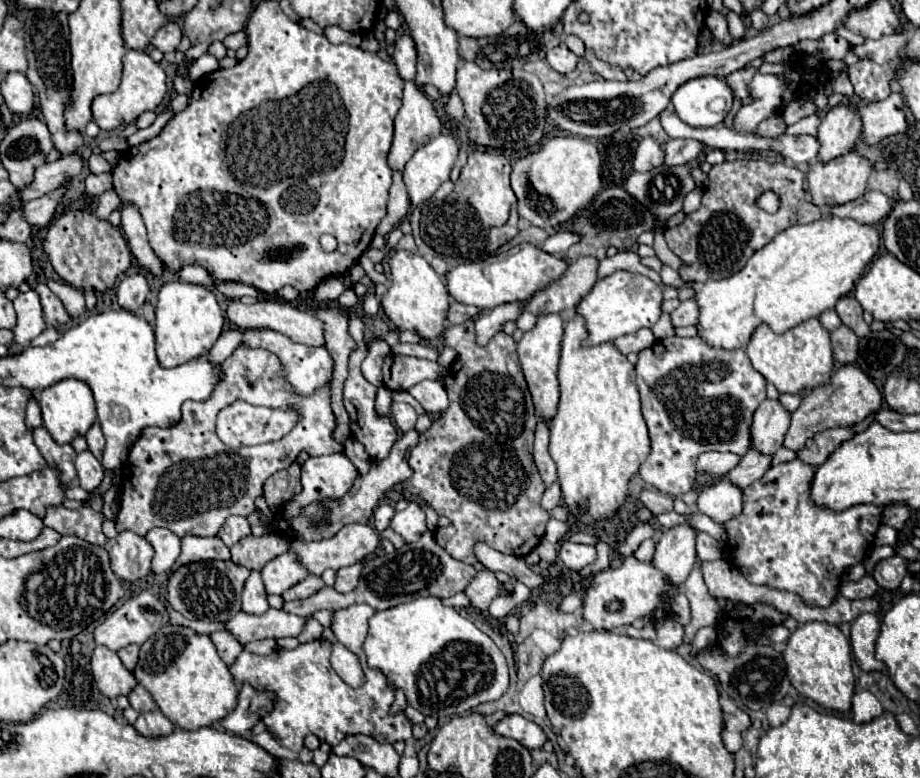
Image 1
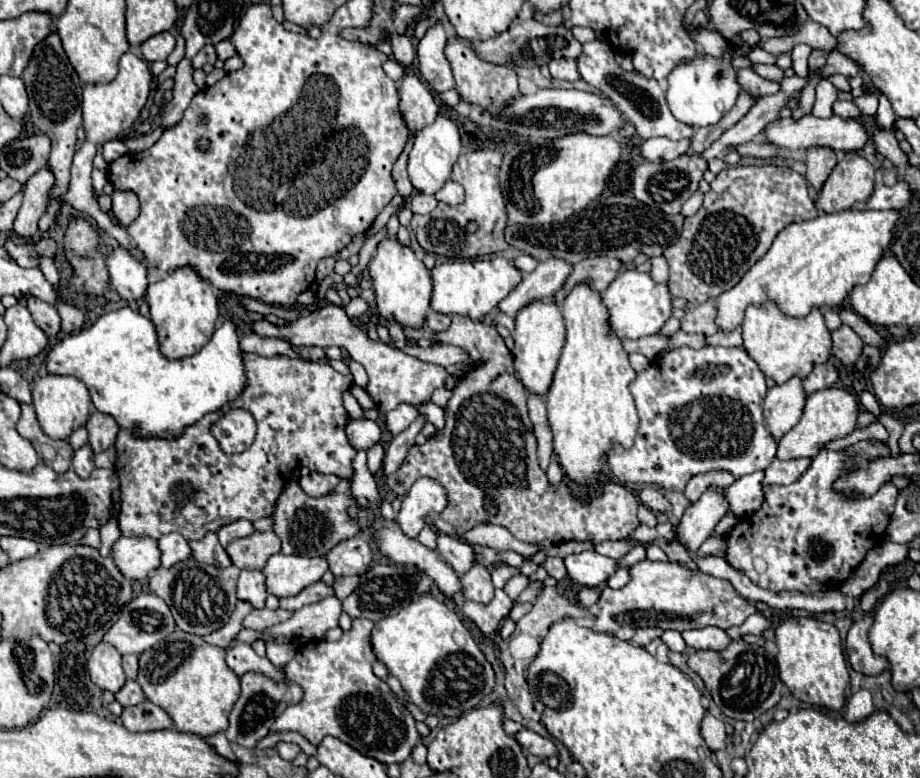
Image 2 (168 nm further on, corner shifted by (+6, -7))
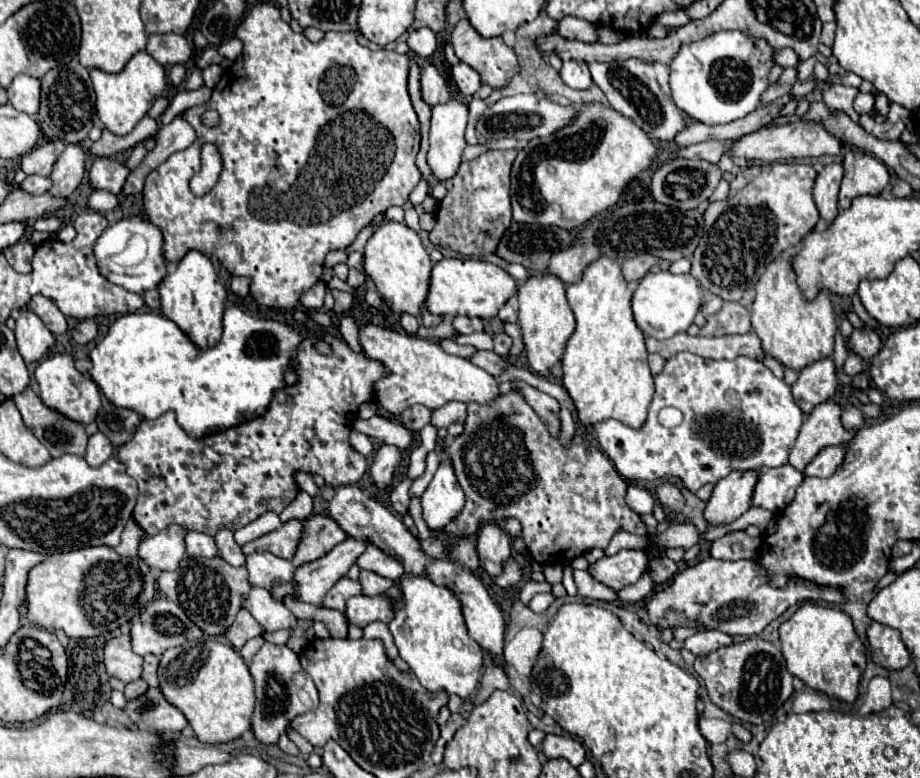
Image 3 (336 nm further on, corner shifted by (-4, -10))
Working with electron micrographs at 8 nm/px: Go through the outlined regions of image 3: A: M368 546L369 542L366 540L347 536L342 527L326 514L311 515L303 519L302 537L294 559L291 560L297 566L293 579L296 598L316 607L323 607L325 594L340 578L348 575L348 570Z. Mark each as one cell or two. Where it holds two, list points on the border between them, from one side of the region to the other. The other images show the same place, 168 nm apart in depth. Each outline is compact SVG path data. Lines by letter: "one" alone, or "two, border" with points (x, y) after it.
A: two, border (347, 537), (334, 545), (325, 554), (297, 567)

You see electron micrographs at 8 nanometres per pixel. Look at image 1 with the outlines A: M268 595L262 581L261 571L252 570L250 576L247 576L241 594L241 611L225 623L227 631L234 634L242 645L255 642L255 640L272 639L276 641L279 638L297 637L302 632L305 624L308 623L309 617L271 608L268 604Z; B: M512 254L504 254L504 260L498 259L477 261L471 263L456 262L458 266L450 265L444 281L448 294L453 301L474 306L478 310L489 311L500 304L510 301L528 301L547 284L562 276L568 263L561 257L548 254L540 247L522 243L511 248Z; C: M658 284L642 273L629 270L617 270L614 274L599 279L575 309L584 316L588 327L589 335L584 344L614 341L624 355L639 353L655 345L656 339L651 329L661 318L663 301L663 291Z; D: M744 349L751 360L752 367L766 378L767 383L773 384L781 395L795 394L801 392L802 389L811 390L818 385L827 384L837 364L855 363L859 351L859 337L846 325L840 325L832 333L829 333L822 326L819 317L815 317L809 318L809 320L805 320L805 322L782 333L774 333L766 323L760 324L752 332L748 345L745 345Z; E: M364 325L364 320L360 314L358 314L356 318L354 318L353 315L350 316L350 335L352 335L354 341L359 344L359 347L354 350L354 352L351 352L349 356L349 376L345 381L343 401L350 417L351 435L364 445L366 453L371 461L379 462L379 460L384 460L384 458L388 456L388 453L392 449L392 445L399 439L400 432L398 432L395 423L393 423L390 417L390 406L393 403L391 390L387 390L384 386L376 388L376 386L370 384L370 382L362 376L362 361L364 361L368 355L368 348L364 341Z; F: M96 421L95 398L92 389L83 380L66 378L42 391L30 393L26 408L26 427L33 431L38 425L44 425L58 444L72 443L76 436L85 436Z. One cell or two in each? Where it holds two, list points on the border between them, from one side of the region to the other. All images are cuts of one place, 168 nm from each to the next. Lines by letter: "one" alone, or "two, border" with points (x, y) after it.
A: two, border (270, 607), (259, 614), (241, 611)
B: one
C: two, border (650, 329), (644, 327), (634, 333), (625, 333), (620, 335), (615, 341)
D: two, border (831, 333), (832, 357), (836, 364)
E: two, border (378, 388), (375, 393), (374, 411), (379, 416), (389, 416)
F: two, border (36, 392), (35, 396), (38, 400), (43, 424)

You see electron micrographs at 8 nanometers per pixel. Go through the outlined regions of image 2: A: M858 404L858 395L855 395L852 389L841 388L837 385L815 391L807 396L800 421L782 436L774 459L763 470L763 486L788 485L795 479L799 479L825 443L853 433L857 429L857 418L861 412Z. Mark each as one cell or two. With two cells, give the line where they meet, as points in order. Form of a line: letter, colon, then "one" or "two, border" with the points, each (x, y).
A: two, border (775, 455), (783, 460), (798, 457), (809, 457), (811, 459)

